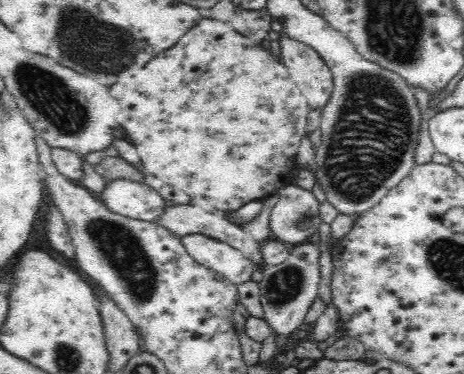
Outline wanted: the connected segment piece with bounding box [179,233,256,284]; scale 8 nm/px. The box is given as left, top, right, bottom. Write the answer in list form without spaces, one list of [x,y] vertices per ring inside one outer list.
[[[198,233],[179,237],[184,250],[196,262],[211,268],[226,280],[239,284],[253,278],[256,266],[228,244]]]

